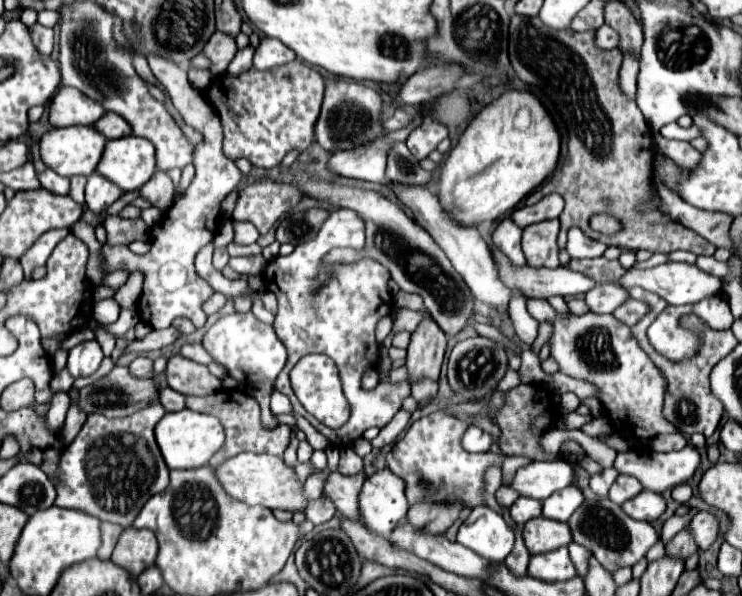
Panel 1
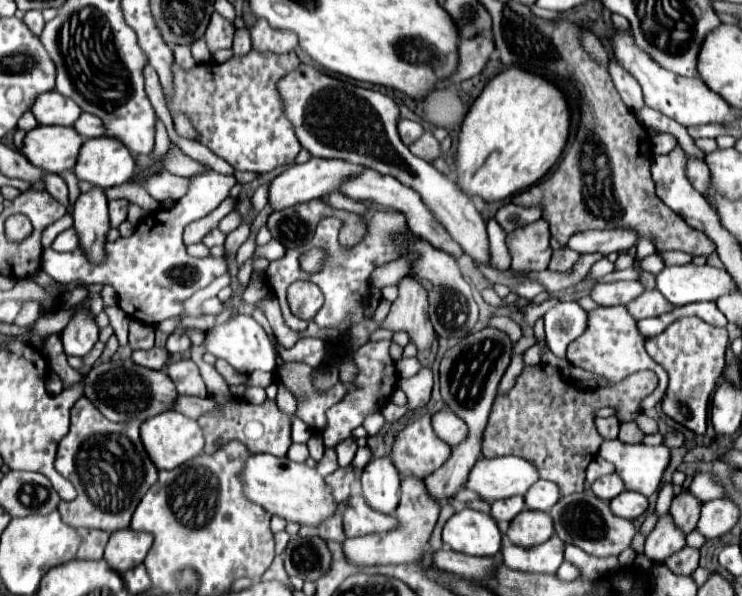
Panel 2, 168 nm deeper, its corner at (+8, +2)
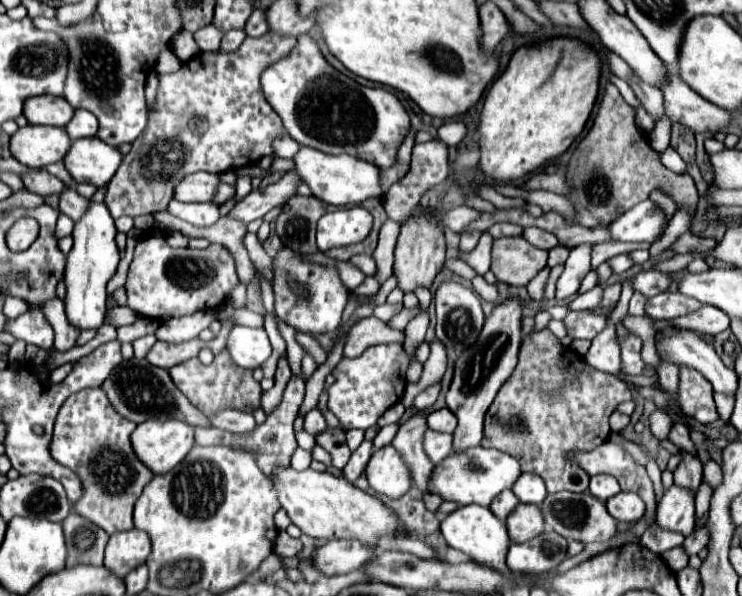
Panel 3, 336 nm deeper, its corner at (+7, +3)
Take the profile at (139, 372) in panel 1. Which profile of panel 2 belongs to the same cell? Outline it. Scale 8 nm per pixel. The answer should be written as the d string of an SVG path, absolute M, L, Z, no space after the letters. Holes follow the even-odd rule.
M153 346L151 350L135 350L133 352L133 360L145 368L153 368L153 370L163 370L167 366L169 360L169 352L167 348L159 348Z

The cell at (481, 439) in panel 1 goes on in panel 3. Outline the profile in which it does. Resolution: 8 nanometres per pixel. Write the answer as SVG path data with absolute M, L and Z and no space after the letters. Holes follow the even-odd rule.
M448 407L430 413L426 419L428 419L428 427L432 431L440 431L440 433L452 433L456 429L456 425L458 425L454 413Z

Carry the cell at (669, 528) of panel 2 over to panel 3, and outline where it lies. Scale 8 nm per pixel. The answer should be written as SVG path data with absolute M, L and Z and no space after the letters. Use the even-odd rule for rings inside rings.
M672 485L658 503L656 525L666 531L676 531L688 537L694 531L694 495Z

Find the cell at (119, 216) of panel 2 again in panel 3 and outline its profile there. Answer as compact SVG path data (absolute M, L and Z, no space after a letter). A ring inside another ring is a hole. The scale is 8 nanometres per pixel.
M266 33L258 39L246 37L238 51L234 53L198 53L176 73L158 75L158 95L156 95L156 109L150 111L148 127L144 133L132 143L132 151L124 157L118 173L108 183L106 191L106 207L110 209L112 217L118 219L122 215L138 217L148 213L164 211L168 201L172 199L172 189L178 179L188 173L208 171L208 173L222 173L230 169L240 169L246 165L254 165L262 157L276 159L274 153L274 139L284 137L284 125L276 111L270 107L266 97L262 95L260 75L270 63L284 59L296 47L294 37L280 37L274 33Z

